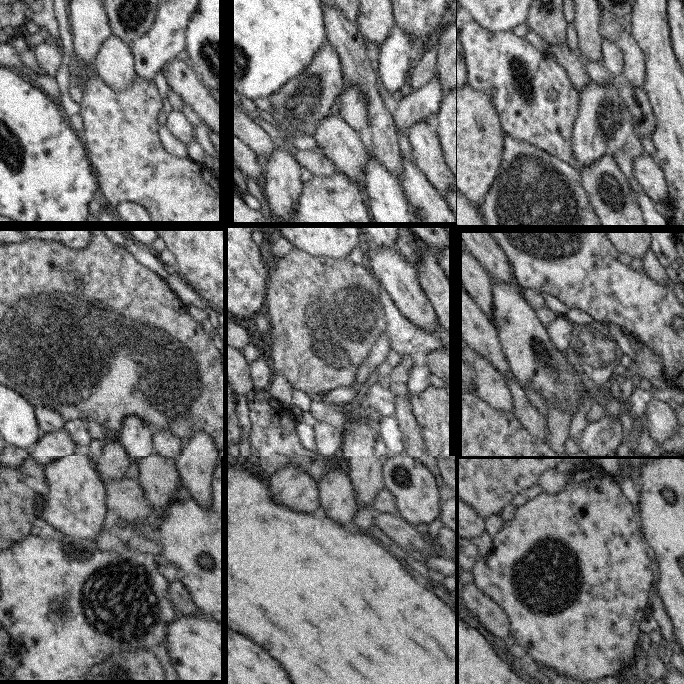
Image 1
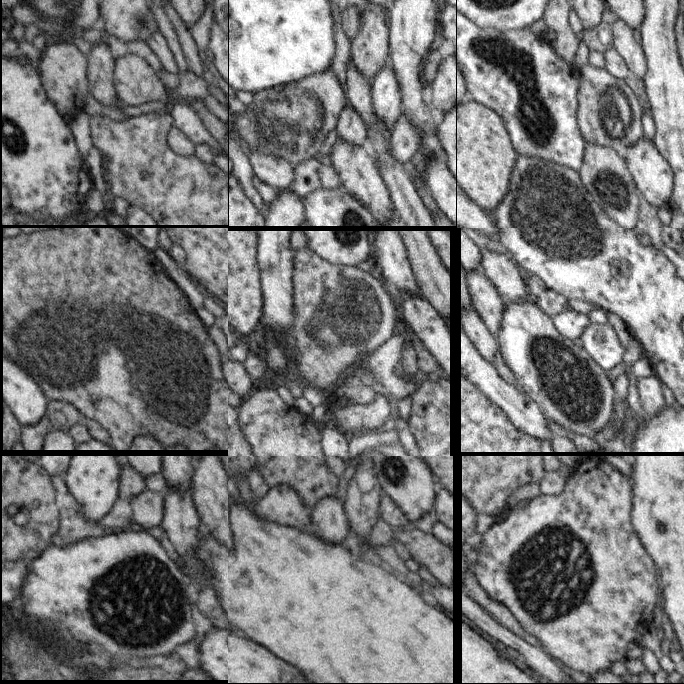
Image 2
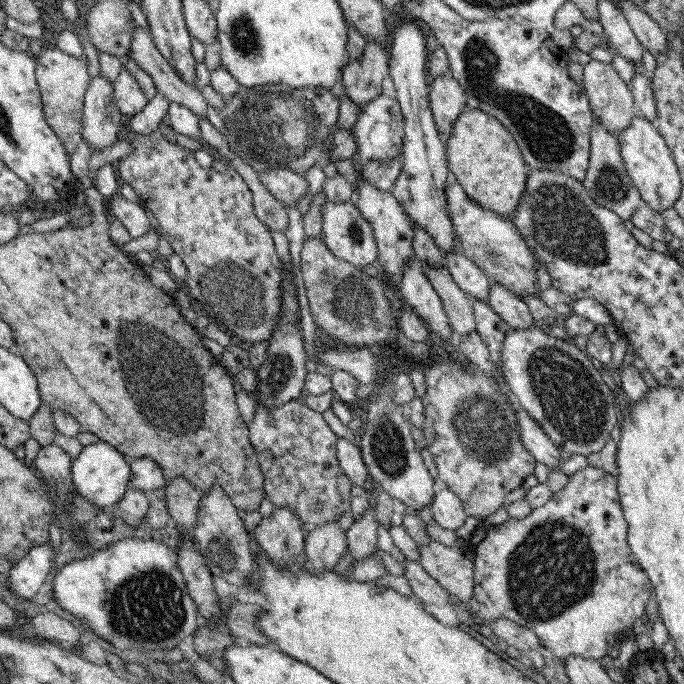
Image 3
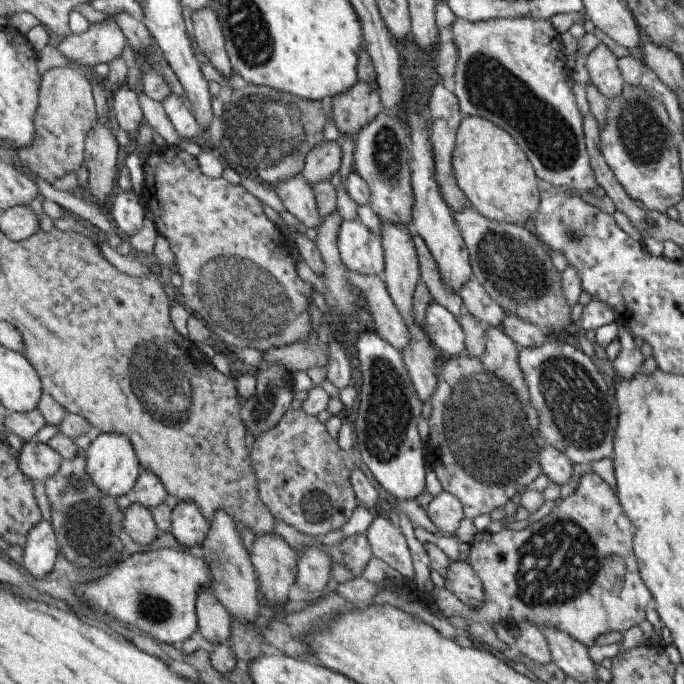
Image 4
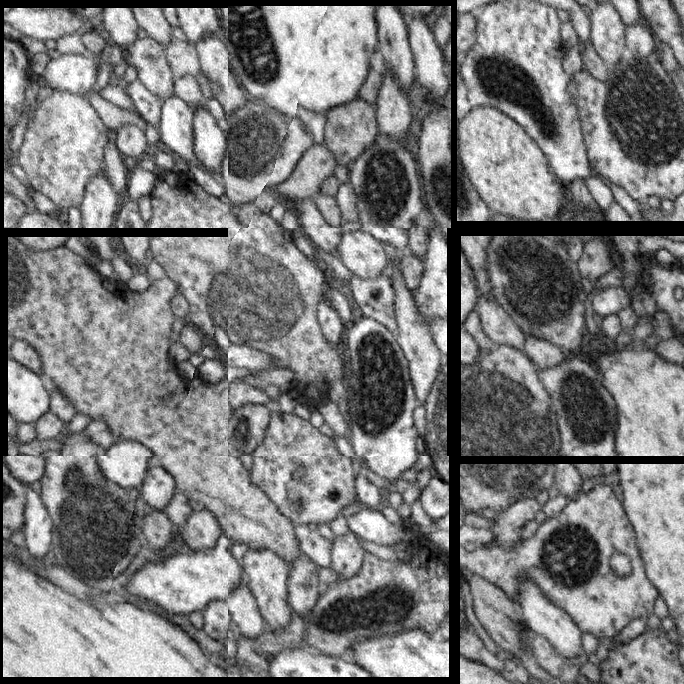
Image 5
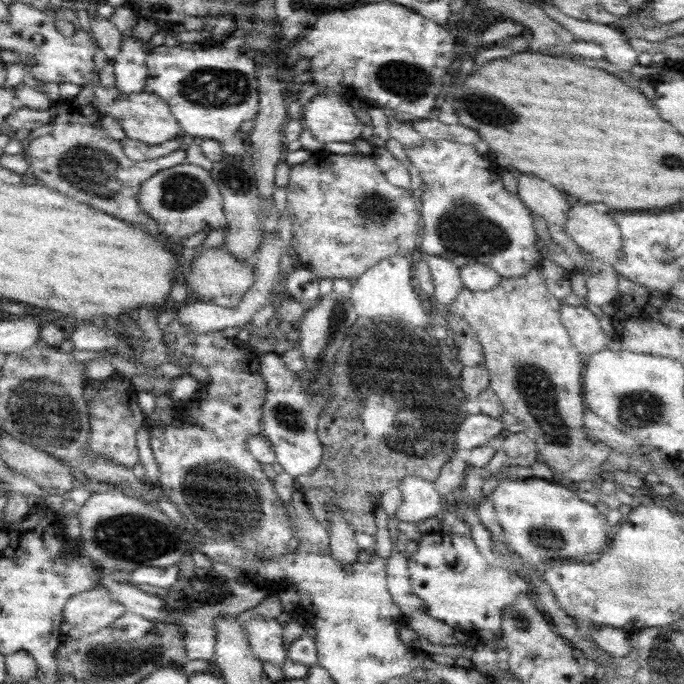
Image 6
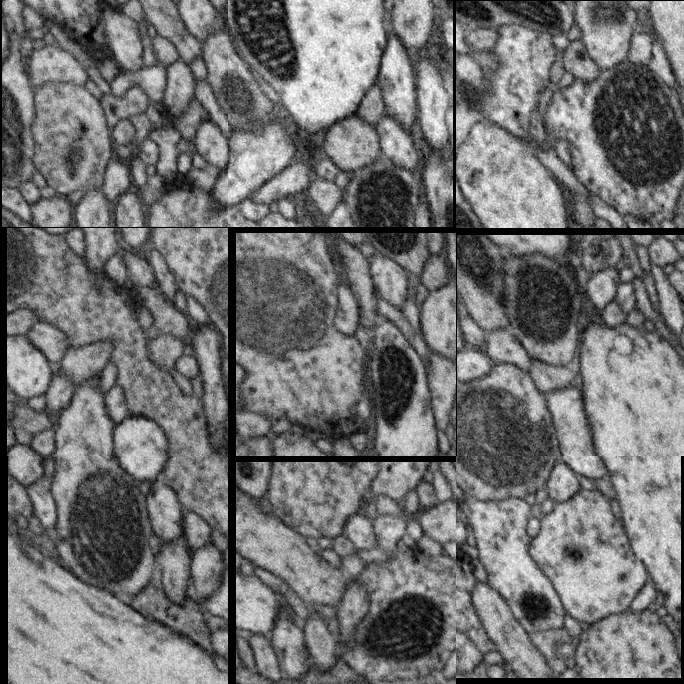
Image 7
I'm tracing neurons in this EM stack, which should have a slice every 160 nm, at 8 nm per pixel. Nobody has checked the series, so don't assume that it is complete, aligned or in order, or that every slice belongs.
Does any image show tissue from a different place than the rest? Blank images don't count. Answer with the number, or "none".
6

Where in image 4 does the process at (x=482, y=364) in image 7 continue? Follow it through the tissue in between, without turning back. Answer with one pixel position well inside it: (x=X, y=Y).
(x=446, y=334)

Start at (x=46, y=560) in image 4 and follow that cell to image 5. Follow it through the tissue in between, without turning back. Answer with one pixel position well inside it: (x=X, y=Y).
(x=39, y=532)

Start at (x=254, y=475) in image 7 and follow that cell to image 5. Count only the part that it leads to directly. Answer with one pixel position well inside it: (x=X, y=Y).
(x=244, y=433)

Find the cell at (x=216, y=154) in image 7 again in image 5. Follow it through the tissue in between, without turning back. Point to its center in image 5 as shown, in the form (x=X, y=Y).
(x=209, y=144)

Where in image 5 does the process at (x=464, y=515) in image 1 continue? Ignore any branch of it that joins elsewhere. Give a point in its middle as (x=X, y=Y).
(x=436, y=497)

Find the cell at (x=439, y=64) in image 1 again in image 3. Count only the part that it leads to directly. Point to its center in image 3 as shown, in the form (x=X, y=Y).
(x=446, y=96)

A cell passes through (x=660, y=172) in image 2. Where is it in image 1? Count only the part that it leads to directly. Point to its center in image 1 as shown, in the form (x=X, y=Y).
(x=647, y=175)

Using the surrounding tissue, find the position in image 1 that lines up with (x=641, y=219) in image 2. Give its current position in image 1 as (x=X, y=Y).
(x=640, y=216)

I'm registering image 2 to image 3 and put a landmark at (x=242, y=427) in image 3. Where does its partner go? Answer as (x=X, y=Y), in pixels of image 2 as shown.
(x=235, y=430)

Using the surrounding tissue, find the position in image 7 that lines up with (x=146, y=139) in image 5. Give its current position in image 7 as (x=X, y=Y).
(x=146, y=122)

